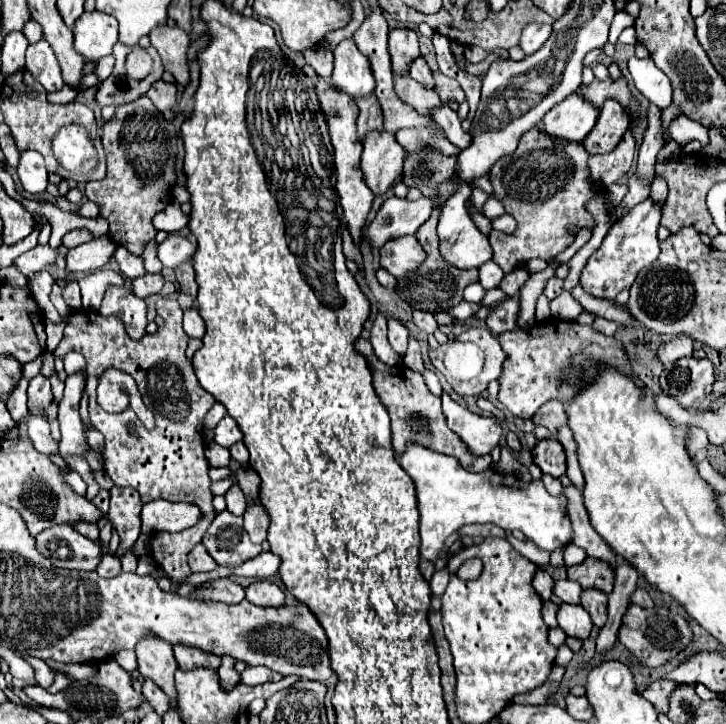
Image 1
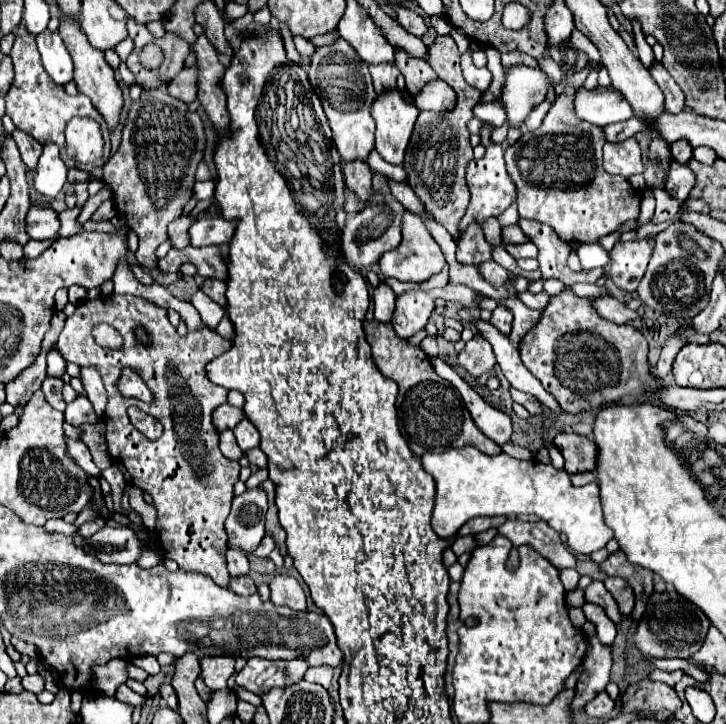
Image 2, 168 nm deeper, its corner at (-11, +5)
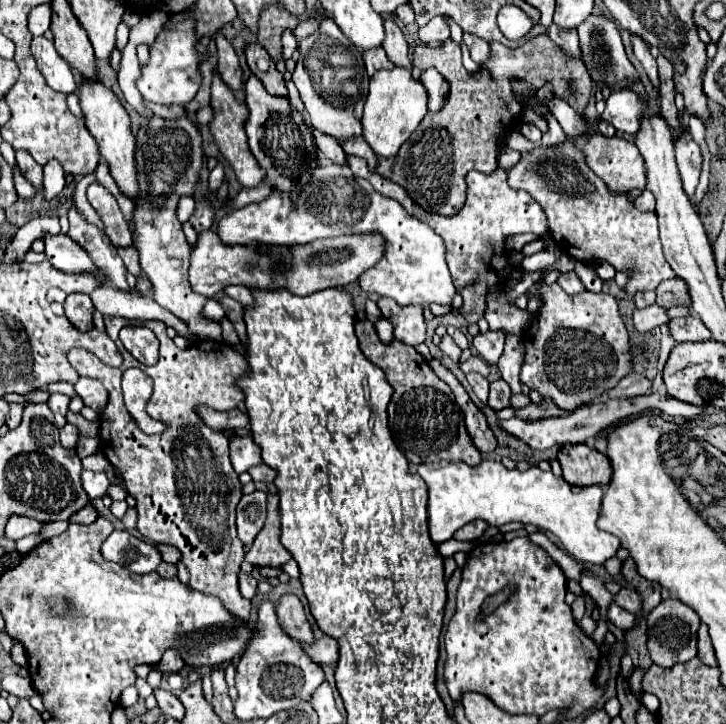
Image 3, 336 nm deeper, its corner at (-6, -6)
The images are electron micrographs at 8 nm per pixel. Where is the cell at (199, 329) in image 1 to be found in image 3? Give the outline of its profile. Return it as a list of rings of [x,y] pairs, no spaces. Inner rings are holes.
[[[208,299],[206,307],[204,307],[204,315],[214,319],[214,321],[220,321],[224,317],[224,309],[222,309],[222,305],[216,299]]]

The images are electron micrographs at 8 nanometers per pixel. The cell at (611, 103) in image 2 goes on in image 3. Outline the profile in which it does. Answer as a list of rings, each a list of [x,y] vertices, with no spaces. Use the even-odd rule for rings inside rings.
[[[614,91],[606,101],[602,119],[612,123],[622,133],[636,135],[646,103],[648,101],[642,99],[642,95],[636,91]]]

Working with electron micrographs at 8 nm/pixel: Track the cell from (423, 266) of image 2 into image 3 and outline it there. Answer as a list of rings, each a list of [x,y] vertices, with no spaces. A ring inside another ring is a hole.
[[[326,163],[326,165],[316,167],[310,175],[310,181],[300,189],[296,201],[292,201],[290,193],[276,189],[264,201],[250,203],[244,209],[232,211],[220,221],[218,235],[224,243],[230,243],[230,245],[236,245],[236,243],[240,245],[260,245],[260,243],[262,245],[298,245],[298,243],[310,243],[322,237],[358,235],[358,229],[370,229],[368,233],[384,237],[382,259],[358,277],[358,283],[366,293],[378,293],[384,297],[392,297],[398,305],[430,305],[430,303],[450,305],[456,291],[454,291],[454,283],[450,277],[450,269],[446,265],[446,247],[444,247],[442,237],[438,239],[438,235],[434,233],[430,225],[408,215],[398,201],[384,197],[374,187],[370,187],[366,179],[352,175],[348,165]]]

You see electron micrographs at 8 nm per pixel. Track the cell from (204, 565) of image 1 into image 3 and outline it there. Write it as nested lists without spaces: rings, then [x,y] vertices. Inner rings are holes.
[[[240,571],[238,575],[238,585],[240,585],[240,593],[246,599],[254,599],[256,597],[256,587],[258,587],[258,579],[252,575],[246,575],[244,571]]]

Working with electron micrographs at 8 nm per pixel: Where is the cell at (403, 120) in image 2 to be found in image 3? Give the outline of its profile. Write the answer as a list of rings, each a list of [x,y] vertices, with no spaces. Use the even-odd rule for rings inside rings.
[[[406,67],[380,69],[370,77],[370,89],[364,103],[362,115],[362,133],[372,151],[378,155],[390,157],[396,155],[400,145],[412,135],[428,113],[428,91],[420,79],[412,77],[412,71]]]

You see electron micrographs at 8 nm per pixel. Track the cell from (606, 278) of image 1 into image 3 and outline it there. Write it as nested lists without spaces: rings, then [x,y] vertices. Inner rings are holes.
[[[686,131],[676,143],[676,165],[682,177],[682,185],[686,187],[686,193],[694,195],[702,171],[702,151],[690,131]]]

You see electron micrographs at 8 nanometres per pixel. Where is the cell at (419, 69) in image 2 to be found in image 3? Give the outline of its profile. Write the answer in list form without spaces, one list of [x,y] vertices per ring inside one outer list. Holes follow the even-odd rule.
[[[384,21],[384,29],[386,29],[386,37],[382,41],[382,49],[386,51],[388,59],[394,65],[412,67],[412,63],[408,59],[408,43],[406,43],[406,37],[404,37],[402,29],[398,27],[398,23]]]

